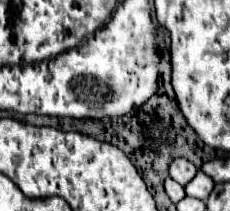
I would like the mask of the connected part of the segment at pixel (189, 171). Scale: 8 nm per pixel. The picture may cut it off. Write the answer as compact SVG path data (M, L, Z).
M183 157L173 159L169 165L169 177L181 185L187 185L195 177L195 173L197 173L197 167L189 159L183 159Z

